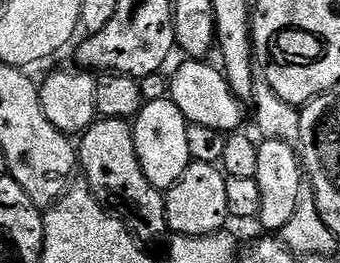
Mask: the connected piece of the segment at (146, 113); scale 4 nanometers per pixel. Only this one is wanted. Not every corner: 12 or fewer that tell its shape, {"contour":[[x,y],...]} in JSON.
{"contour":[[166,96],[131,124],[147,183],[167,191],[193,160],[188,119]]}

